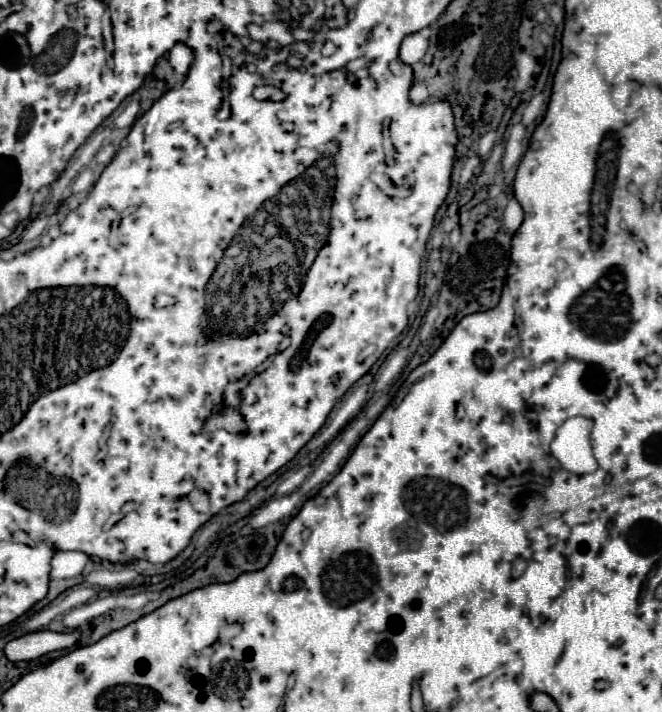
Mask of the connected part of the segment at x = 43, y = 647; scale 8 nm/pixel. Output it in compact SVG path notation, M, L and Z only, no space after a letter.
M49 630L31 632L31 634L25 634L21 638L7 642L5 658L11 662L35 660L47 652L71 648L77 642L77 638L79 638L79 632L71 632L71 634L57 634Z

